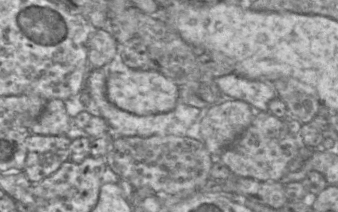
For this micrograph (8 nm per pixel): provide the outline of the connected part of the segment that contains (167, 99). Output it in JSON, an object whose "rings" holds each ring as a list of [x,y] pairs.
{"rings":[[[118,56],[115,60],[115,68],[106,69],[106,96],[109,102],[115,105],[117,108],[124,110],[128,113],[145,116],[152,114],[160,114],[170,112],[178,104],[178,86],[159,73],[158,71],[142,71],[133,70],[126,67],[122,62],[118,60]]]}

